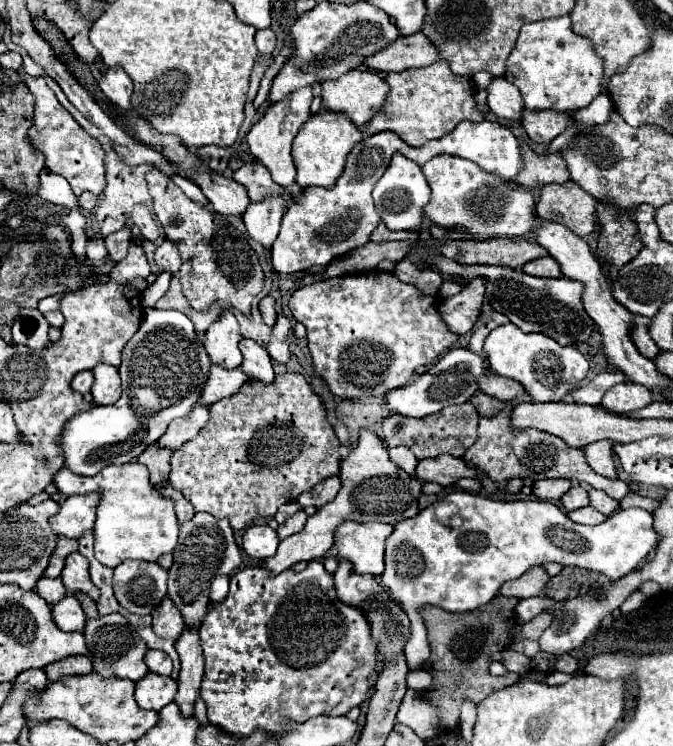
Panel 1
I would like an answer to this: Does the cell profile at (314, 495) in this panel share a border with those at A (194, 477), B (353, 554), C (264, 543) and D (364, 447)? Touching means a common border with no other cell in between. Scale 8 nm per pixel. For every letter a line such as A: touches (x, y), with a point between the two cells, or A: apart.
A: touches (314, 485)
B: apart
C: apart
D: touches (335, 494)

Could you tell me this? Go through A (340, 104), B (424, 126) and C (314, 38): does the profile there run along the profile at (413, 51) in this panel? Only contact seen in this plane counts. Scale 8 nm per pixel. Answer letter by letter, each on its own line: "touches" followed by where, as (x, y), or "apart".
A: touches (373, 70)
B: touches (412, 67)
C: touches (380, 51)

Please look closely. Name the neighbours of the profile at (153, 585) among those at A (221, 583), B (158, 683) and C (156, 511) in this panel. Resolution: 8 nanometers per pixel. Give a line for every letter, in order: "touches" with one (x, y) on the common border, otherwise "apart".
A: apart
B: apart
C: touches (135, 559)

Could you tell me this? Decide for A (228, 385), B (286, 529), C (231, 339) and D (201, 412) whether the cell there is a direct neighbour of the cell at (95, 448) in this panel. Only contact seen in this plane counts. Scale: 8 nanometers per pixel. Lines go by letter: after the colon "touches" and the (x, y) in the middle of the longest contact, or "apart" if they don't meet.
A: touches (205, 383)
B: apart
C: touches (206, 350)
D: touches (174, 419)

